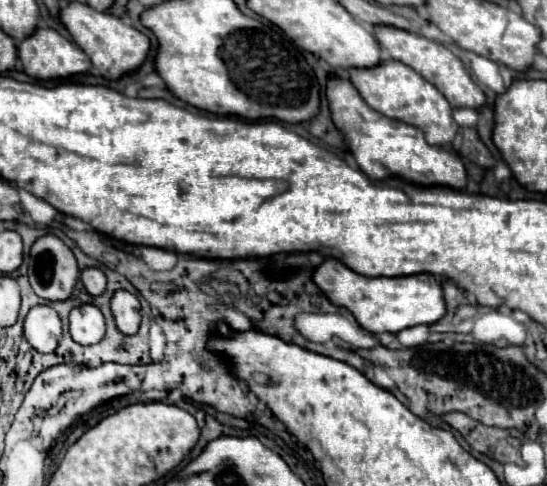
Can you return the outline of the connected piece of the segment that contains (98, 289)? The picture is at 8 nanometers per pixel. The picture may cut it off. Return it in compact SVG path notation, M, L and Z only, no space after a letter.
M100 269L82 271L82 283L90 295L102 295L106 289L106 275Z

